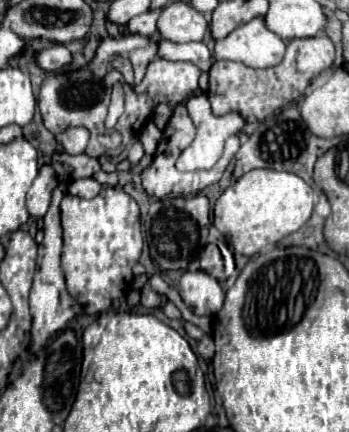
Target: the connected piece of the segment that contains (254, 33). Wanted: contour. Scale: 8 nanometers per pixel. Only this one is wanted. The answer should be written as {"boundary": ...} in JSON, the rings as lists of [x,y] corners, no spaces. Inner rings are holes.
{"boundary":[[[252,18],[226,38],[216,40],[214,58],[234,60],[250,68],[272,68],[284,58],[286,44],[266,28],[264,18]]]}

